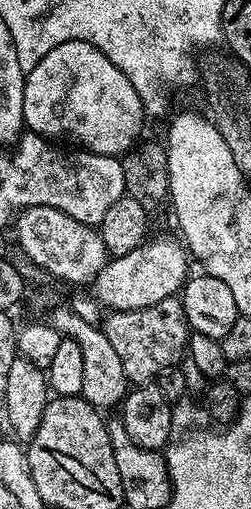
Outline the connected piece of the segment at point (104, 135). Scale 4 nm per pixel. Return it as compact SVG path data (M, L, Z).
M74 40L73 42L61 42L61 46L57 46L53 50L49 50L49 54L45 54L45 58L41 58L41 62L37 62L37 66L33 66L33 70L26 73L27 81L25 82L25 114L23 115L24 125L34 135L45 136L52 142L63 142L59 140L72 140L72 145L78 146L80 149L88 152L96 152L102 156L122 157L131 151L140 139L139 131L143 128L143 120L145 121L145 113L143 103L137 94L137 90L133 86L133 82L129 82L129 78L125 78L125 74L121 74L121 70L117 70L117 66L113 66L113 62L109 62L109 58L105 58L105 54L101 54L101 50L97 50L97 46L93 46L89 42L81 42Z

